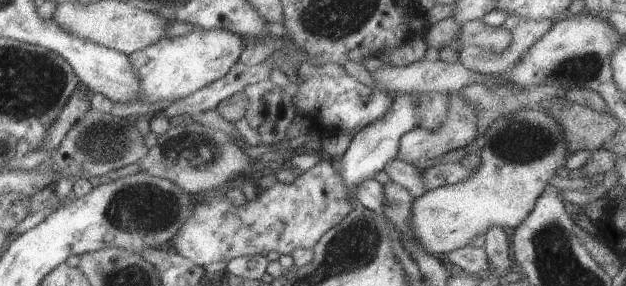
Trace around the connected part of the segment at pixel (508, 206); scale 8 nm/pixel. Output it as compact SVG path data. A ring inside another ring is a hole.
M538 105L519 107L517 110L504 114L487 126L477 136L480 164L462 181L454 185L444 185L429 189L421 196L415 197L411 207L410 229L412 239L429 255L444 255L448 252L469 245L471 240L492 226L499 228L515 228L519 226L534 207L536 198L549 185L547 182L555 176L558 167L563 168L569 154L566 138L561 125Z

